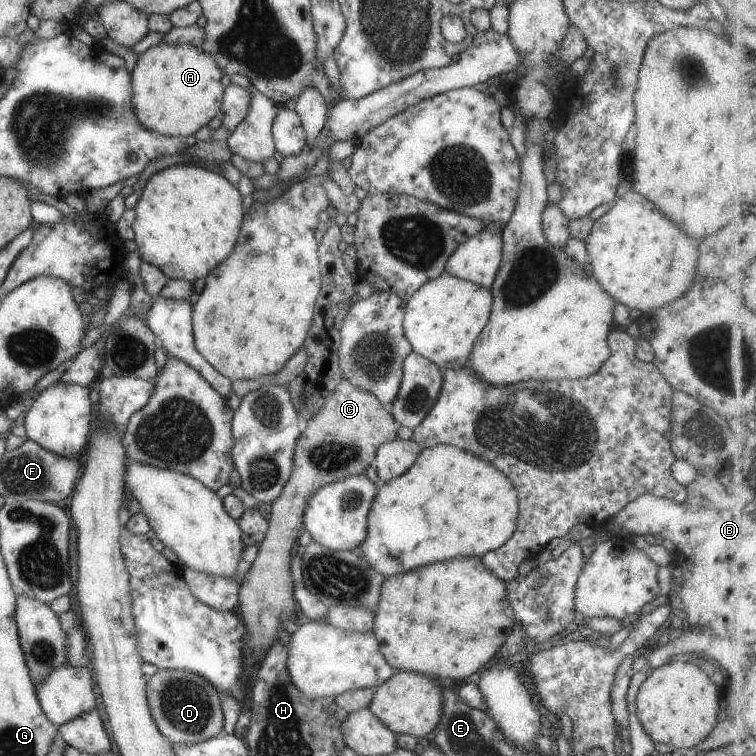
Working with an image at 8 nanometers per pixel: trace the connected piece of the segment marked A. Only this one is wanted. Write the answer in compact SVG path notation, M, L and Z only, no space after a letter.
M160 42L138 55L130 74L131 108L144 129L165 137L188 137L220 112L221 95L224 91L219 81L222 75L213 57L199 47Z

